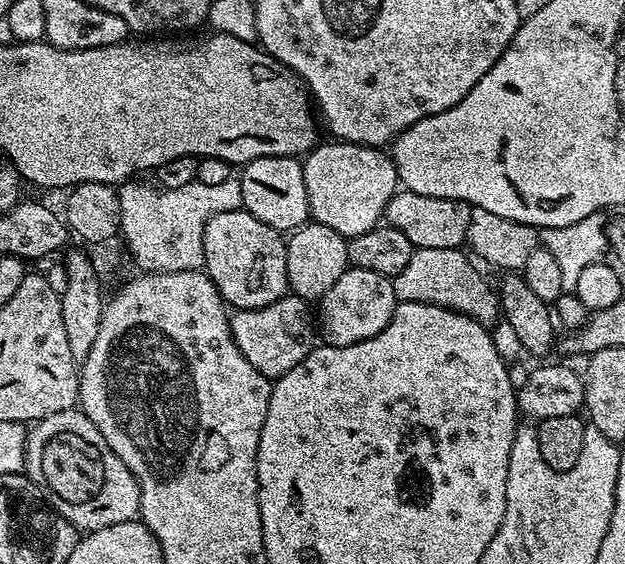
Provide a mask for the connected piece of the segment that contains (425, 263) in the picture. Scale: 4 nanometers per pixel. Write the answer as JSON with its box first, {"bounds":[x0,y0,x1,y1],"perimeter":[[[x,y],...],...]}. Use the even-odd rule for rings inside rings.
{"bounds":[393,248,501,326],"perimeter":[[[415,248],[408,264],[400,274],[393,276],[396,300],[404,303],[435,304],[470,316],[482,326],[493,326],[501,316],[501,303],[495,288],[488,285],[475,265],[477,266],[461,248]]]}

